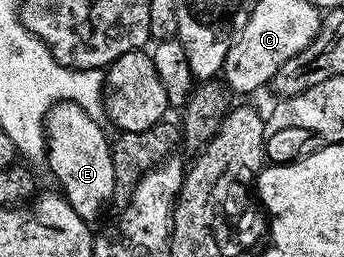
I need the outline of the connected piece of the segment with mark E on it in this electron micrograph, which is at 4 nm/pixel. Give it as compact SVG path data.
M74 102L57 103L46 116L46 165L60 183L59 188L72 209L76 210L82 220L89 223L95 222L94 219L98 218L106 207L111 206L115 193L115 169L112 167L111 157L113 148L109 137L107 139L97 123L93 116Z

